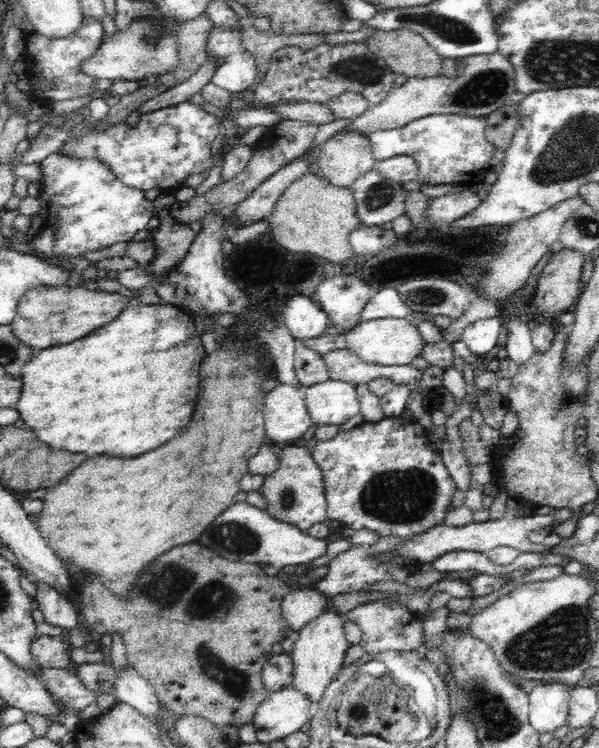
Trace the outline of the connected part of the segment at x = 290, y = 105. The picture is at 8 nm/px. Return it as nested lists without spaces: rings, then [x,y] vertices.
[[[280,102],[276,108],[268,109],[282,119],[326,124],[336,119],[325,105],[312,102]]]

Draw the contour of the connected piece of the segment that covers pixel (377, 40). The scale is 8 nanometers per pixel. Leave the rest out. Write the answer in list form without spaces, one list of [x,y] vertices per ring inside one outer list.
[[[374,29],[368,40],[364,40],[368,52],[382,59],[395,72],[396,76],[403,74],[408,77],[432,77],[441,71],[441,56],[433,52],[424,37],[407,29],[383,30]]]

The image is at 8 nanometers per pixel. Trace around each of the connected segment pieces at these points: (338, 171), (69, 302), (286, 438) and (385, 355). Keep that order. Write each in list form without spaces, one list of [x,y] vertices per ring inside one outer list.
[[[337,131],[321,144],[316,161],[330,184],[349,187],[375,165],[370,134]]]
[[[40,284],[24,291],[17,302],[17,313],[9,322],[13,334],[25,346],[38,350],[70,344],[112,322],[130,301],[118,292],[94,292],[82,286],[68,288],[68,284]]]
[[[279,382],[265,396],[262,412],[264,412],[264,418],[266,418],[265,436],[270,440],[269,443],[279,446],[280,444],[292,444],[301,441],[304,432],[313,424],[306,408],[304,388],[296,388],[290,386],[290,384]]]
[[[380,318],[360,321],[351,331],[345,331],[347,348],[368,364],[382,366],[410,365],[417,356],[421,356],[424,340],[417,326],[410,323],[410,318]]]

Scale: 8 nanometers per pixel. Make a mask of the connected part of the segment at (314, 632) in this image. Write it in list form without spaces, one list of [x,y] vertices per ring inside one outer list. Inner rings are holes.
[[[328,606],[318,618],[314,618],[298,631],[299,638],[294,642],[290,654],[293,660],[292,687],[304,694],[313,704],[322,698],[336,672],[344,665],[346,652],[351,645],[344,635],[345,621],[342,615]]]

